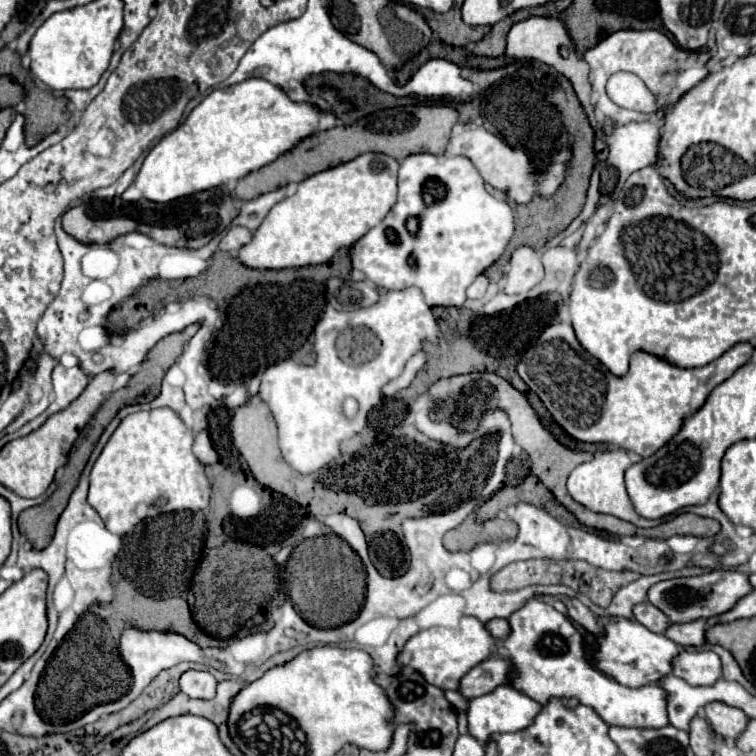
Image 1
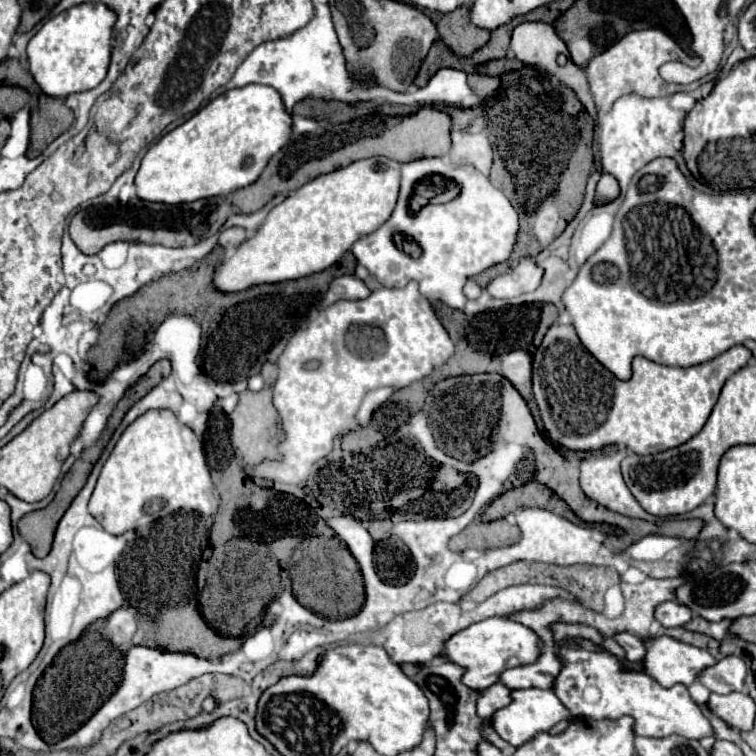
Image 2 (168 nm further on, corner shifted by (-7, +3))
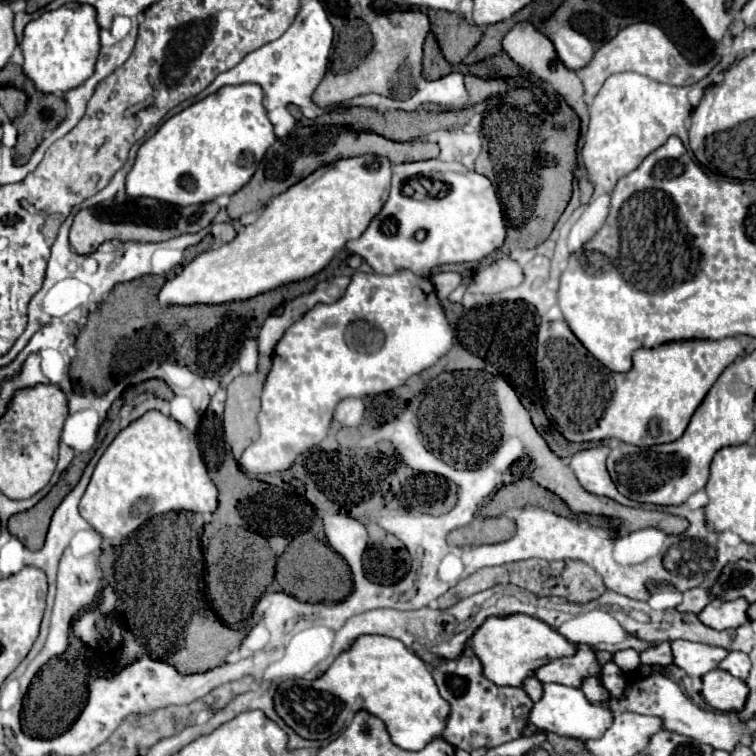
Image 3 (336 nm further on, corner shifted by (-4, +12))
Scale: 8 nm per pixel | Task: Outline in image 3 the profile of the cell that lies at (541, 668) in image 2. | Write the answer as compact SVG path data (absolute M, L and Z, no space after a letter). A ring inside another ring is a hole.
M582 646L572 658L554 660L536 672L536 678L542 682L558 682L574 688L580 688L588 676L598 676L598 680L602 680L602 666L598 664L596 654L590 646Z

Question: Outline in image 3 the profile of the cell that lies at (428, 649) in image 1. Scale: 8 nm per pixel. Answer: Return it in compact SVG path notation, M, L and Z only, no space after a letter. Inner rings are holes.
M524 614L506 618L490 616L468 640L468 648L472 648L474 654L480 658L484 676L496 686L522 686L526 678L532 678L536 674L536 668L556 658L572 656L576 652L576 644L572 644L566 636L552 630L546 622Z

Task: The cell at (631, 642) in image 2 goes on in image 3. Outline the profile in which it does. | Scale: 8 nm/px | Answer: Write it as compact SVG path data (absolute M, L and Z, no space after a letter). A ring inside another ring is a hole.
M660 642L654 648L648 648L646 652L640 654L642 664L660 664L660 666L668 666L672 664L672 652L670 652L670 644L668 642Z

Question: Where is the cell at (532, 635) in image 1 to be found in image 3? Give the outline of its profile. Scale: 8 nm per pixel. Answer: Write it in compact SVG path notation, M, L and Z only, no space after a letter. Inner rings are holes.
M648 676L644 680L638 680L634 684L634 688L626 690L626 696L622 700L614 700L608 690L604 686L598 684L596 678L586 678L582 684L582 690L586 694L586 698L594 704L598 702L610 702L612 710L630 710L630 712L638 712L638 714L650 714L650 716L660 716L664 720L664 728L684 734L688 738L700 740L702 744L710 744L714 748L732 752L732 748L736 748L738 742L742 742L744 738L750 738L754 732L750 730L746 720L740 718L730 718L728 712L706 712L702 708L698 708L682 690L676 682L672 682L666 676Z

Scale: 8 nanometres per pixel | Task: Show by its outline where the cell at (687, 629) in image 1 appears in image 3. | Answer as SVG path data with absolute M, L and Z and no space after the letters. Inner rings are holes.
M712 600L698 616L700 620L716 630L726 630L726 628L738 628L746 624L750 618L746 614L748 610L748 600Z

